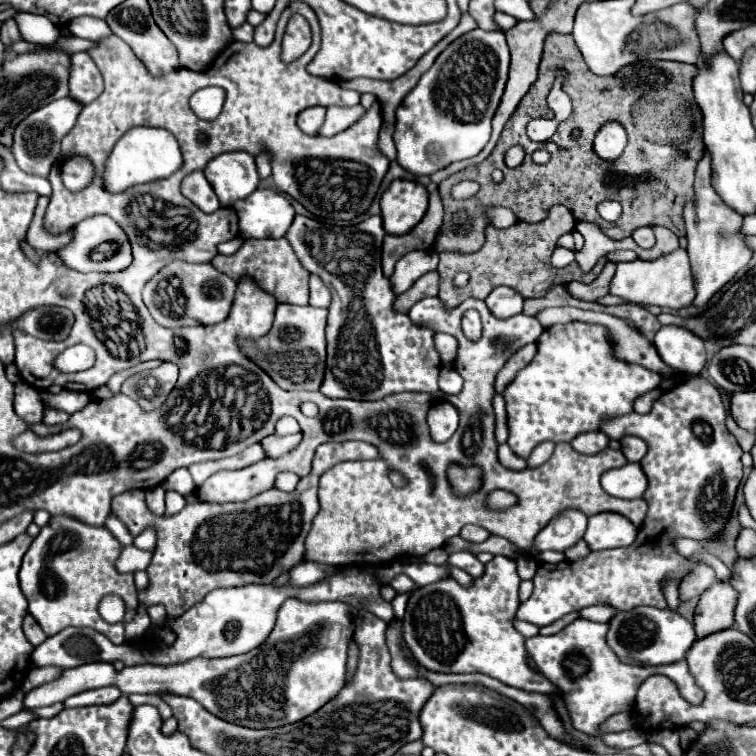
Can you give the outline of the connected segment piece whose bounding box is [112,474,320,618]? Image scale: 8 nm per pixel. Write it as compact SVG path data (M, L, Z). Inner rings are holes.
M306 476L298 482L298 488L288 494L278 488L272 488L264 494L258 494L246 502L238 504L204 504L204 502L190 502L186 508L172 516L154 516L146 508L144 492L142 490L128 490L118 494L112 500L114 514L128 526L132 536L138 536L142 530L152 528L156 532L156 556L148 566L150 586L138 594L140 602L146 606L162 604L166 608L168 618L182 616L190 606L200 602L208 592L226 586L244 586L244 584L270 584L282 572L294 568L302 562L304 556L304 540L310 532L312 520L320 510L316 498L318 478Z

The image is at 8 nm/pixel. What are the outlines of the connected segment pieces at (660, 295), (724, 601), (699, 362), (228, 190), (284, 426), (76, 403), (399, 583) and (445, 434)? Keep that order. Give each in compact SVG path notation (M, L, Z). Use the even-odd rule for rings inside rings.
M678 248L652 262L634 260L634 262L616 264L616 278L612 280L610 294L642 306L656 304L656 306L666 306L670 310L690 306L694 300L694 280L692 280L692 268L688 262L688 252L684 248Z
M714 582L702 596L696 606L694 628L696 638L704 638L718 630L734 626L734 608L738 594L730 588L730 582Z
M662 326L654 338L654 346L664 364L682 376L696 376L706 366L704 342L686 328Z
M248 152L220 154L210 162L204 174L222 206L232 206L236 200L250 196L260 184L254 156Z
M280 418L278 424L276 424L276 434L282 434L282 436L294 434L294 432L298 432L298 430L300 430L300 428L298 428L298 422L296 422L294 418Z
M62 390L60 394L50 394L50 392L42 392L42 400L48 404L48 406L54 406L54 408L60 408L68 414L74 414L78 410L82 410L88 402L90 402L90 396L86 392L72 392L72 390Z
M398 574L394 580L388 582L388 586L392 586L396 590L396 594L410 594L410 592L418 590L418 586L404 574Z
M440 402L432 406L428 412L428 426L436 442L446 442L456 432L456 422L458 422L458 412L448 402Z

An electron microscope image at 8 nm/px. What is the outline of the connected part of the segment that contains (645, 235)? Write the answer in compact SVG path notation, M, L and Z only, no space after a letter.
M638 228L634 234L632 234L632 238L634 238L634 242L640 246L640 248L652 248L654 244L656 244L656 240L654 240L654 232L652 232L652 228Z

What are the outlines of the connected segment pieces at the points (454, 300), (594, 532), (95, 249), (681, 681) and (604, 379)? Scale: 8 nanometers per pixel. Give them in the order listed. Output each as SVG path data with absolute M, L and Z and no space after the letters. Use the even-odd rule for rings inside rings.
M552 206L548 212L548 218L538 222L538 224L526 224L526 222L516 222L514 226L506 228L506 230L496 230L492 226L488 226L486 232L486 242L478 252L472 254L458 254L458 252L442 252L440 254L440 264L438 264L438 274L440 274L440 294L438 298L448 306L448 308L456 308L460 302L464 302L466 298L480 298L486 300L486 296L498 288L498 286L510 286L514 288L518 294L522 294L524 298L538 298L544 296L548 292L548 288L552 288L554 284L568 284L572 280L580 280L580 282L592 282L598 278L598 274L602 272L606 257L599 259L598 264L586 274L578 268L576 261L570 266L556 270L550 264L550 254L556 248L556 238L560 238L566 232L574 230L574 216L568 212L568 208L564 206ZM456 272L468 272L470 274L470 282L464 288L454 288L452 278Z
M600 512L588 518L588 530L584 542L590 550L606 550L616 546L630 546L636 538L636 526L614 512Z
M90 216L76 226L74 240L58 250L66 266L78 272L122 272L132 264L132 248L126 232L110 216Z
M574 620L570 626L566 626L562 632L552 636L534 636L526 640L526 650L530 658L534 660L536 668L558 688L560 698L566 704L566 710L570 714L572 726L578 732L588 734L590 738L602 740L606 746L616 750L628 750L638 744L646 742L644 730L628 730L628 732L602 732L600 726L618 712L628 712L634 708L634 696L638 686L652 674L668 676L682 694L688 704L700 704L704 700L702 688L696 686L694 678L688 672L686 660L664 664L664 666L632 666L622 664L614 652L606 644L606 632L608 624L598 624L590 620Z
M570 322L556 324L542 332L538 338L538 354L534 360L518 372L512 384L504 392L510 438L508 446L522 458L528 458L532 448L544 440L550 442L572 442L582 432L592 432L600 426L602 418L624 416L632 412L632 404L638 396L658 388L660 374L650 372L638 364L626 364L612 358L612 346L606 328L598 324Z

